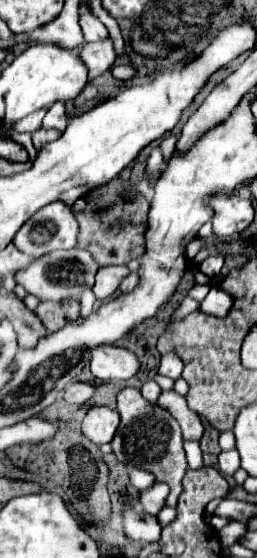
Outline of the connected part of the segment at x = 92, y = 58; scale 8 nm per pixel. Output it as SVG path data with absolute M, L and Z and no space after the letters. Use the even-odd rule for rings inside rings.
M103 40L103 42L87 44L87 46L83 46L79 50L79 56L81 56L83 64L87 66L89 80L93 80L95 76L101 76L107 68L111 68L111 64L115 60L113 42L111 40Z

